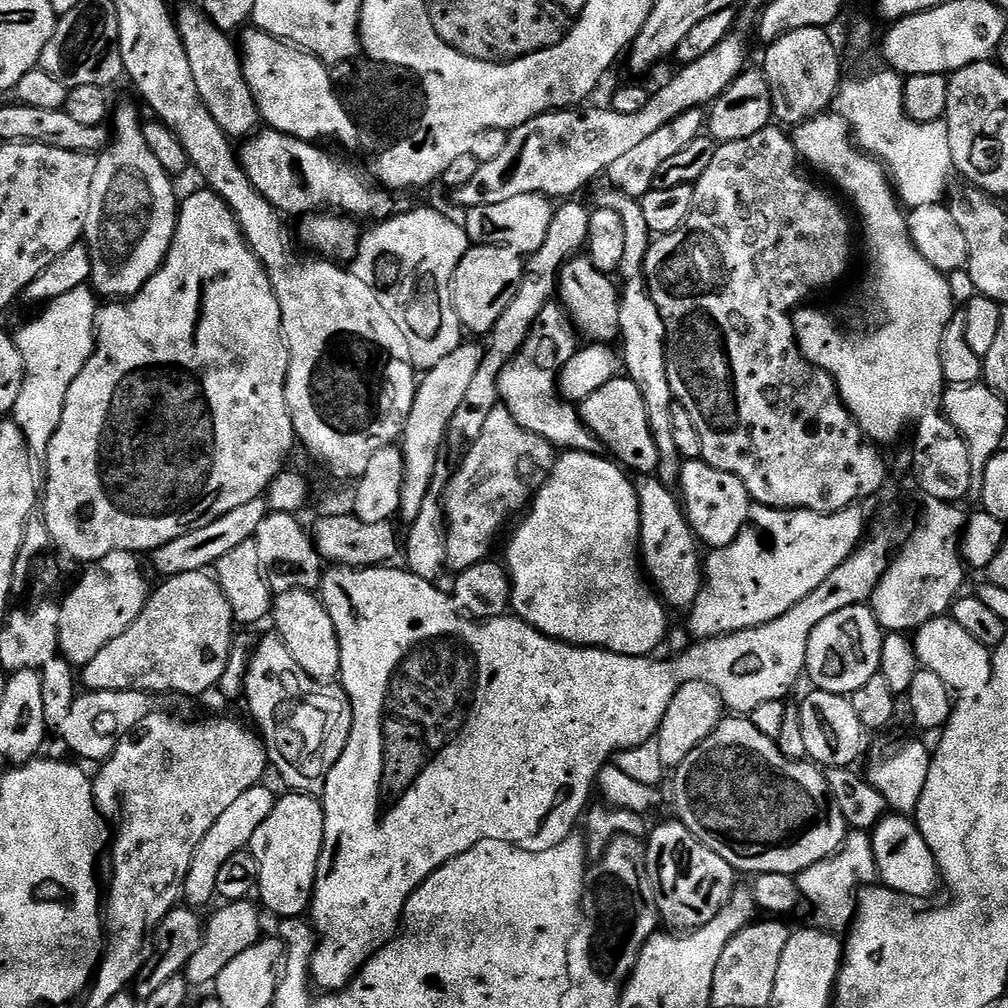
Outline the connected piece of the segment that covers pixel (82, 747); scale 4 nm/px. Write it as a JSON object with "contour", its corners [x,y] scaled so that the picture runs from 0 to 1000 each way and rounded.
{"contour":[[[89,687],[76,689],[69,700],[69,706],[63,719],[58,722],[63,729],[67,742],[80,750],[78,753],[102,756],[115,743],[115,736],[120,728],[126,728],[139,719],[148,710],[148,688],[146,687]]]}

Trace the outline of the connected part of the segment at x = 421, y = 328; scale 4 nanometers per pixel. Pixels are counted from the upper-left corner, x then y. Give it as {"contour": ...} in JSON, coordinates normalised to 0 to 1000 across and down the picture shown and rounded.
{"contour":[[[409,204],[403,210],[393,210],[385,217],[366,225],[369,227],[358,238],[358,223],[340,212],[307,212],[297,222],[297,237],[301,241],[303,238],[308,245],[314,246],[318,255],[341,259],[353,250],[353,259],[347,262],[347,268],[352,274],[359,276],[359,280],[363,280],[367,288],[371,288],[383,312],[391,315],[391,320],[395,322],[395,327],[399,327],[399,335],[405,344],[404,352],[410,365],[414,367],[430,365],[435,359],[438,359],[438,355],[442,355],[442,351],[449,349],[457,341],[456,317],[468,329],[487,329],[498,310],[506,304],[511,290],[519,280],[522,267],[521,255],[509,246],[481,242],[466,245],[459,221],[455,217],[447,218],[442,211],[436,210],[433,206]]]}

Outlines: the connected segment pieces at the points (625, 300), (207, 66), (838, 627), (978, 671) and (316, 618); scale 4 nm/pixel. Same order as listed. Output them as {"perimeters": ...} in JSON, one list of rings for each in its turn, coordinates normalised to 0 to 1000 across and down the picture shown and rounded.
{"perimeters":[[[[618,279],[615,286],[616,301],[614,306],[614,336],[619,337],[619,353],[617,349],[617,365],[621,368],[622,376],[633,383],[637,391],[637,399],[641,399],[641,411],[645,419],[645,427],[649,431],[649,438],[653,442],[655,462],[654,475],[660,478],[671,478],[675,474],[677,453],[673,442],[669,438],[669,425],[667,423],[667,384],[663,378],[663,363],[659,359],[659,327],[660,321],[656,312],[649,304],[647,296],[641,302],[633,302],[633,292],[629,290],[629,280]]],[[[193,3],[190,4],[185,5],[184,8],[174,9],[173,19],[177,34],[183,43],[185,58],[188,58],[188,69],[192,72],[192,85],[196,85],[196,93],[200,97],[200,101],[208,109],[212,121],[216,121],[216,125],[220,125],[222,132],[231,140],[241,140],[243,137],[251,134],[251,132],[259,126],[260,120],[258,110],[256,109],[256,101],[252,97],[252,93],[248,89],[248,85],[242,76],[240,53],[231,41],[230,44],[226,41],[229,40],[227,33],[220,31],[220,29],[202,13],[201,8],[195,6]]],[[[860,598],[839,601],[839,605],[815,613],[815,617],[808,621],[800,645],[798,661],[801,674],[806,674],[805,682],[828,690],[844,691],[856,679],[863,677],[863,673],[871,670],[877,633],[878,628]]],[[[935,610],[930,615],[924,615],[909,624],[907,628],[909,651],[913,655],[913,662],[918,667],[931,669],[935,677],[948,688],[967,688],[978,685],[978,677],[982,677],[984,668],[985,648],[970,633],[958,629],[950,617]]],[[[288,585],[273,592],[268,610],[274,618],[273,630],[288,645],[288,653],[308,669],[316,679],[329,679],[337,669],[337,638],[331,625],[331,613],[323,605],[321,596],[313,586]]]]}

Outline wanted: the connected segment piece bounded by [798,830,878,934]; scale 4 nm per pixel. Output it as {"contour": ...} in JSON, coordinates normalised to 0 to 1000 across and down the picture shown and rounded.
{"contour":[[[842,824],[837,838],[823,851],[796,863],[792,870],[794,888],[806,900],[805,916],[815,925],[840,926],[849,907],[850,889],[854,881],[870,876],[866,832],[861,825]]]}

